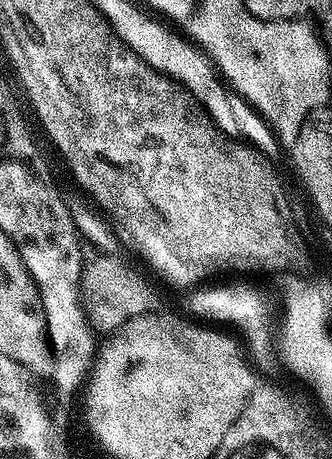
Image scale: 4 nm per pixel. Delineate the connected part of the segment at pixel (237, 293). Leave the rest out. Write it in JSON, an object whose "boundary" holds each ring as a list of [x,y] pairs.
{"boundary":[[[246,282],[222,284],[212,288],[202,286],[193,289],[188,300],[188,308],[195,319],[204,322],[214,322],[216,318],[235,326],[242,332],[241,337],[246,341],[247,355],[257,368],[257,371],[266,378],[274,378],[279,371],[283,371],[278,349],[277,326],[270,320],[270,306],[264,297],[261,287]]]}

